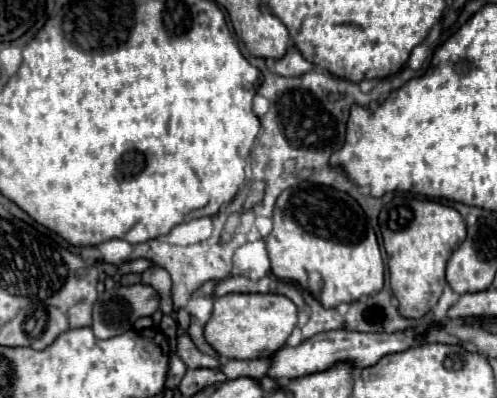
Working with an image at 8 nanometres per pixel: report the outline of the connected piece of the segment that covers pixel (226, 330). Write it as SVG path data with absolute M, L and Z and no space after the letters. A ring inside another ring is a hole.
M225 294L215 298L215 308L211 320L205 324L205 340L215 348L219 356L235 360L269 358L277 348L283 348L293 328L297 326L297 306L281 294Z

